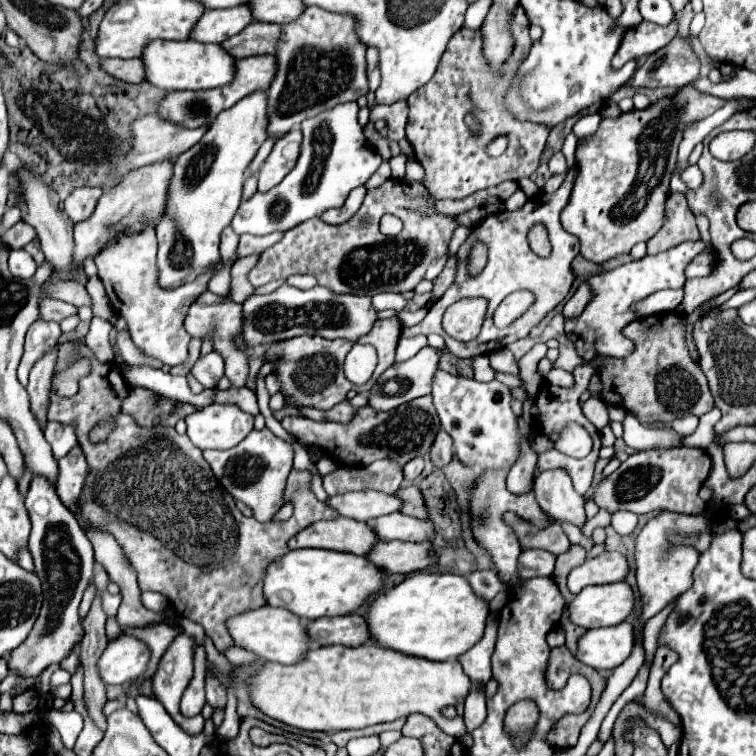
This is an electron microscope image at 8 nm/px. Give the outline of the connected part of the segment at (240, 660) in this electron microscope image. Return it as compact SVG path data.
M237 646L227 648L227 650L223 652L223 656L225 656L229 662L233 662L233 664L253 664L253 662L257 660L257 656L249 656L249 652L245 652L243 648L237 648Z

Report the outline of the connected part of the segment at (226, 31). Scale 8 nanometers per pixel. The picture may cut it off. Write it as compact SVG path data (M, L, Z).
M247 6L209 10L197 20L189 38L205 44L221 44L223 40L241 32L249 22L253 22L253 16Z

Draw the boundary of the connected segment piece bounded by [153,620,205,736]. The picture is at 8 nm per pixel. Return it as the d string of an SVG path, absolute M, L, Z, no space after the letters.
M183 620L183 634L179 634L173 644L167 648L167 652L163 654L161 662L159 662L159 668L153 676L153 694L155 698L165 706L165 710L169 712L169 716L185 730L189 732L191 736L203 732L205 719L201 714L193 716L193 718L187 718L179 712L179 702L181 702L181 696L189 684L189 680L193 678L193 650L197 644L203 644L203 638L205 638L205 632L199 624L191 622L191 620Z

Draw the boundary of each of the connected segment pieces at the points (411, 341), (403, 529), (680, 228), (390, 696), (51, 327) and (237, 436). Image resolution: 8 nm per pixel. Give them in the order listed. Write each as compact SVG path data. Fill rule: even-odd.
M415 336L415 338L401 338L397 346L397 362L403 362L407 358L413 358L423 346L427 346L425 336Z
M393 512L387 516L379 516L371 520L371 526L377 534L377 538L389 542L389 540L403 540L403 542L423 542L429 532L429 524L425 520L413 520L401 512Z
M671 192L665 202L665 224L647 242L647 254L653 256L685 240L699 240L699 238L701 234L695 224L695 216L689 212L685 204L685 196L681 192Z
M365 642L357 648L321 646L309 650L301 662L295 662L291 666L265 662L263 668L249 678L249 700L263 714L293 728L337 732L349 728L365 728L379 722L393 722L413 712L421 712L437 720L441 716L441 708L463 702L469 694L469 688L471 680L467 678L467 674L463 674L459 660L413 660L413 656L401 656L399 652L389 652L387 648L377 648L375 644Z
M35 320L31 324L31 328L27 332L27 338L25 338L25 354L23 354L19 370L17 370L17 378L19 378L21 386L27 384L29 370L33 368L33 364L59 344L59 336L61 334L63 332L61 332L57 322Z
M227 404L205 406L185 422L187 436L201 450L229 450L253 430L253 416Z

